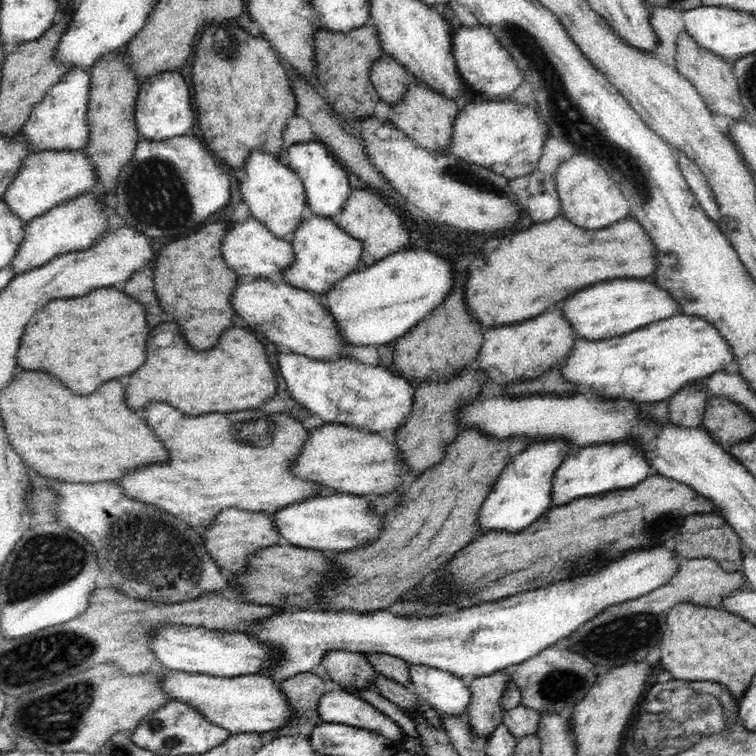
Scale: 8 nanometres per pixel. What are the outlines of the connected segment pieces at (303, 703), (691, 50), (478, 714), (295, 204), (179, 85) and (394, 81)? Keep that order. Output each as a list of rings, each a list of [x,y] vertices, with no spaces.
[[[317,670],[292,676],[280,684],[282,691],[289,696],[291,704],[299,712],[299,718],[290,725],[273,731],[272,738],[276,735],[291,735],[292,733],[310,735],[314,727],[321,723],[318,715],[320,698],[324,696],[323,694],[340,688]]]
[[[685,30],[676,36],[675,57],[675,68],[694,85],[711,113],[732,119],[746,119],[733,62],[701,48]]]
[[[498,671],[489,676],[474,679],[470,684],[473,697],[470,698],[467,714],[469,723],[478,735],[487,737],[503,723],[504,709],[501,706],[504,690],[511,682],[510,674]]]
[[[262,150],[250,152],[245,164],[248,178],[240,184],[244,204],[250,206],[254,219],[266,226],[274,237],[289,239],[294,235],[300,220],[310,215],[303,183],[289,166],[281,164],[272,154],[264,154]]]
[[[178,70],[153,74],[140,82],[138,98],[135,102],[135,124],[140,139],[162,141],[163,139],[188,134],[196,122],[196,114],[192,112],[190,84]]]
[[[380,55],[370,66],[370,80],[377,98],[384,103],[401,99],[405,91],[407,70],[392,55]]]

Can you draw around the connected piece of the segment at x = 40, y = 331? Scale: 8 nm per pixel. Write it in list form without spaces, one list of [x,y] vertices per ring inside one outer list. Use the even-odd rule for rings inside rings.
[[[102,287],[82,298],[64,298],[46,304],[46,310],[34,314],[27,322],[26,332],[22,336],[20,350],[16,354],[18,364],[24,370],[50,370],[50,374],[58,376],[64,386],[70,386],[74,394],[92,394],[102,382],[120,378],[124,374],[132,374],[146,360],[146,342],[148,342],[148,324],[146,312],[140,302],[116,290],[119,287]]]

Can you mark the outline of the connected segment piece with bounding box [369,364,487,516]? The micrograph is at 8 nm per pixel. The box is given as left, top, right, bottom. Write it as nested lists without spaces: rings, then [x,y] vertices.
[[[474,364],[468,366],[466,370],[462,370],[460,374],[452,376],[445,384],[417,386],[411,412],[407,416],[406,422],[395,431],[397,437],[395,450],[397,450],[397,456],[399,456],[399,464],[409,468],[405,474],[407,480],[403,485],[391,491],[370,497],[369,508],[371,508],[371,512],[374,512],[375,516],[384,516],[395,506],[400,505],[409,485],[421,474],[424,474],[425,469],[432,468],[443,459],[450,442],[454,442],[459,433],[456,428],[457,424],[455,424],[457,408],[468,398],[471,399],[474,395],[477,395],[477,392],[484,388],[486,381],[485,374],[479,372]]]

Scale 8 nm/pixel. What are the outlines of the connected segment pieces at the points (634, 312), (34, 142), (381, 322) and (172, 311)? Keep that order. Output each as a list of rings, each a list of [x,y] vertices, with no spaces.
[[[616,278],[572,294],[564,300],[564,306],[560,306],[559,310],[579,338],[597,341],[622,336],[647,324],[681,314],[679,306],[670,300],[670,294],[666,294],[666,290],[658,290],[658,286],[650,280]]]
[[[78,67],[70,68],[54,86],[48,88],[43,99],[34,104],[30,116],[28,116],[19,134],[23,136],[23,140],[27,142],[27,148],[31,153],[44,153],[44,151],[51,150],[54,153],[69,153],[73,150],[83,149],[87,144],[87,126],[86,126],[86,112],[87,99],[90,92],[90,73],[86,69]]]
[[[402,247],[398,251],[384,255],[378,262],[368,267],[352,270],[350,274],[344,275],[338,282],[332,283],[327,288],[324,298],[326,298],[326,309],[336,319],[338,331],[344,335],[344,339],[350,343],[350,346],[384,346],[386,342],[392,344],[392,340],[408,333],[424,317],[428,317],[446,300],[454,284],[456,284],[456,272],[452,280],[452,266],[446,258],[428,250],[420,250],[420,248],[404,250]]]
[[[226,221],[206,224],[186,238],[166,244],[156,256],[154,282],[158,300],[164,312],[180,324],[182,334],[194,350],[208,350],[214,346],[214,342],[218,342],[222,336],[222,330],[228,330],[236,318],[230,303],[239,276],[226,264],[219,252],[219,243],[228,227],[230,224]]]

